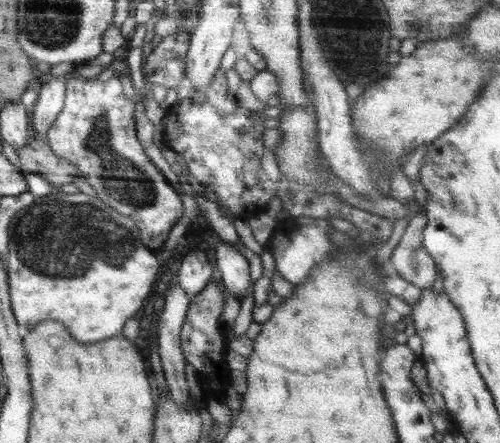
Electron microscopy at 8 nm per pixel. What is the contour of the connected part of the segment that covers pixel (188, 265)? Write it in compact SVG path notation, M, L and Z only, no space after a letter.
M191 250L185 254L180 262L177 275L178 283L191 297L195 296L204 286L212 280L213 267L207 261L205 253L201 250Z

